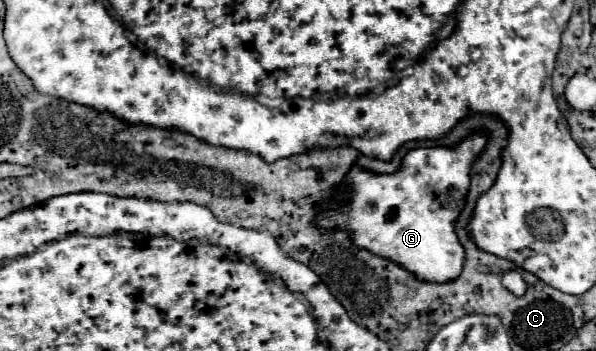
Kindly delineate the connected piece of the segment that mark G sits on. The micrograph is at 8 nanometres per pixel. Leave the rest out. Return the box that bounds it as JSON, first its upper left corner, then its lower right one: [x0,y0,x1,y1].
[315,134,485,280]

